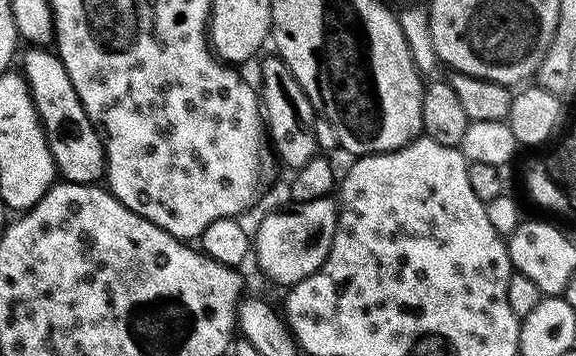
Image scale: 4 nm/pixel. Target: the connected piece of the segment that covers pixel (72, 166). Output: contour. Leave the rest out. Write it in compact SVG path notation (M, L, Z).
M30 48L22 58L20 73L27 82L30 96L38 110L39 120L42 122L46 134L48 148L55 160L57 173L67 182L76 184L98 184L103 181L106 173L106 150L102 147L100 131L88 120L84 112L84 104L80 104L80 96L76 96L76 88L72 88L72 80L68 80L68 72L64 72L64 64L57 53L50 48Z

